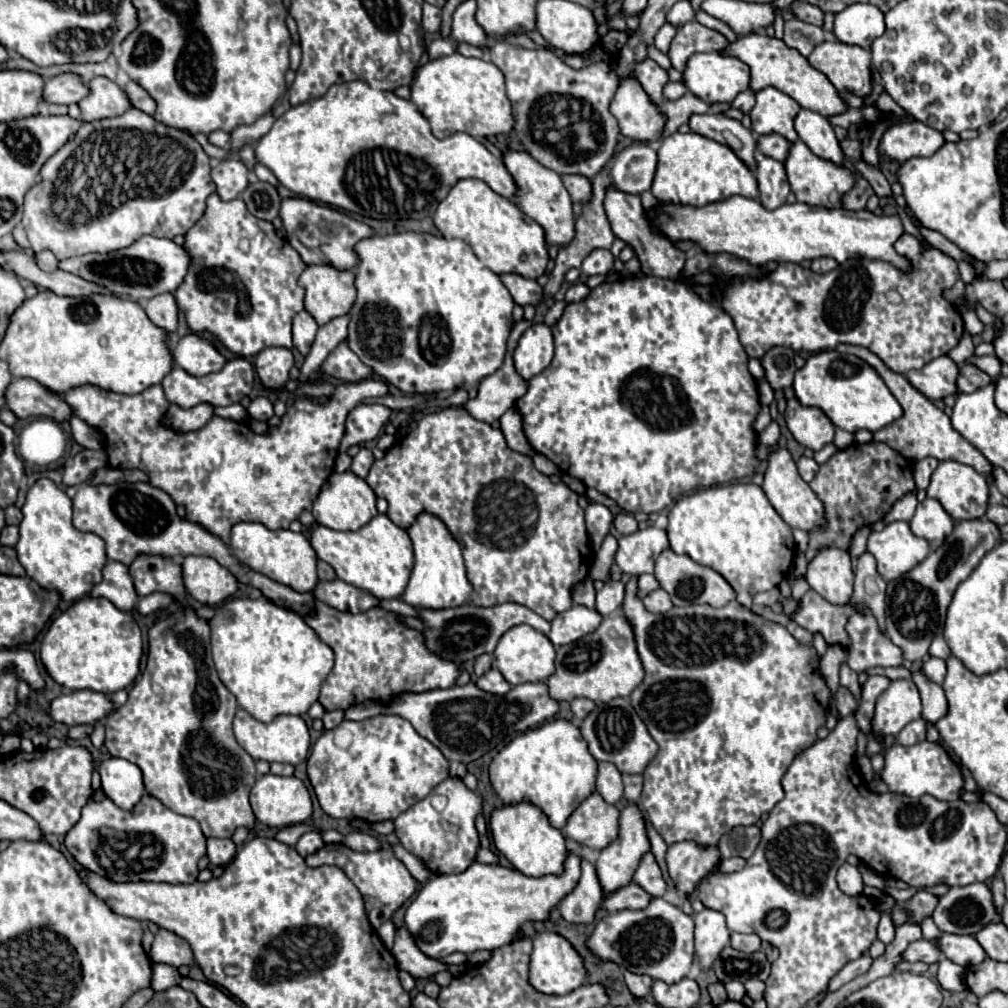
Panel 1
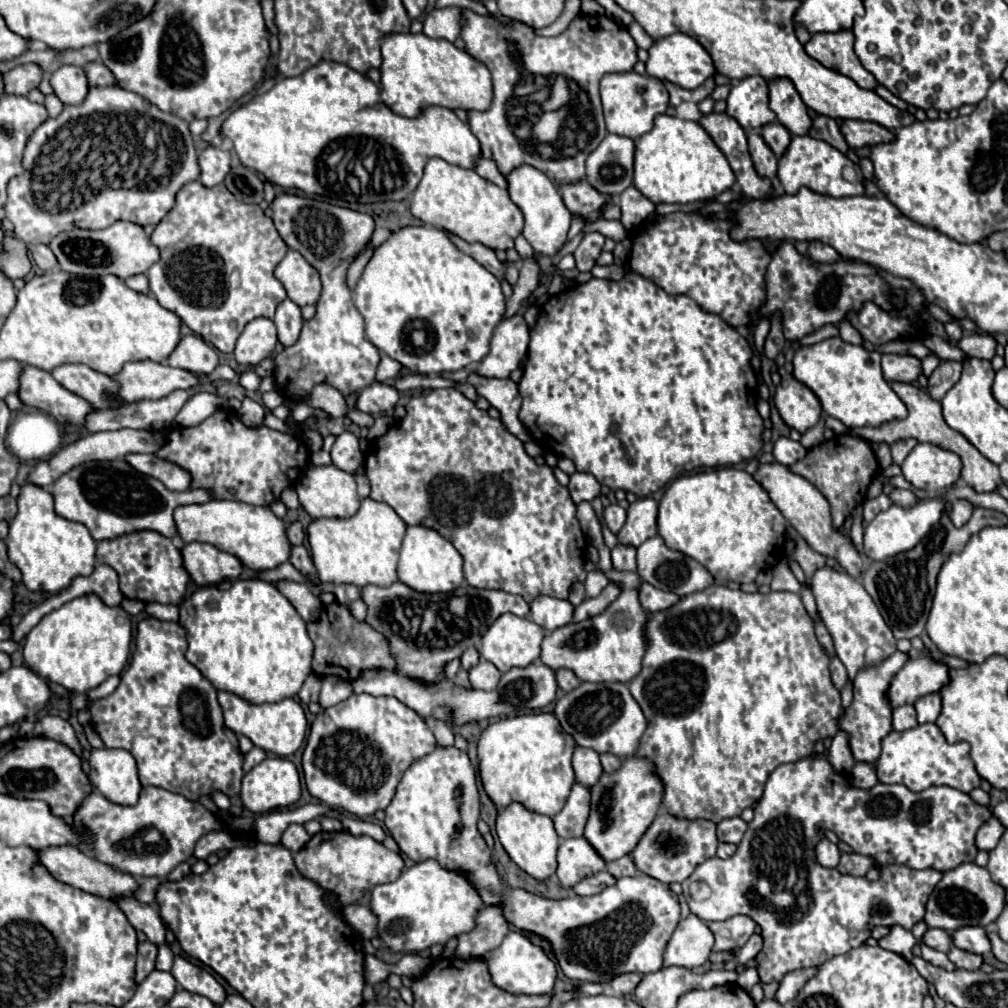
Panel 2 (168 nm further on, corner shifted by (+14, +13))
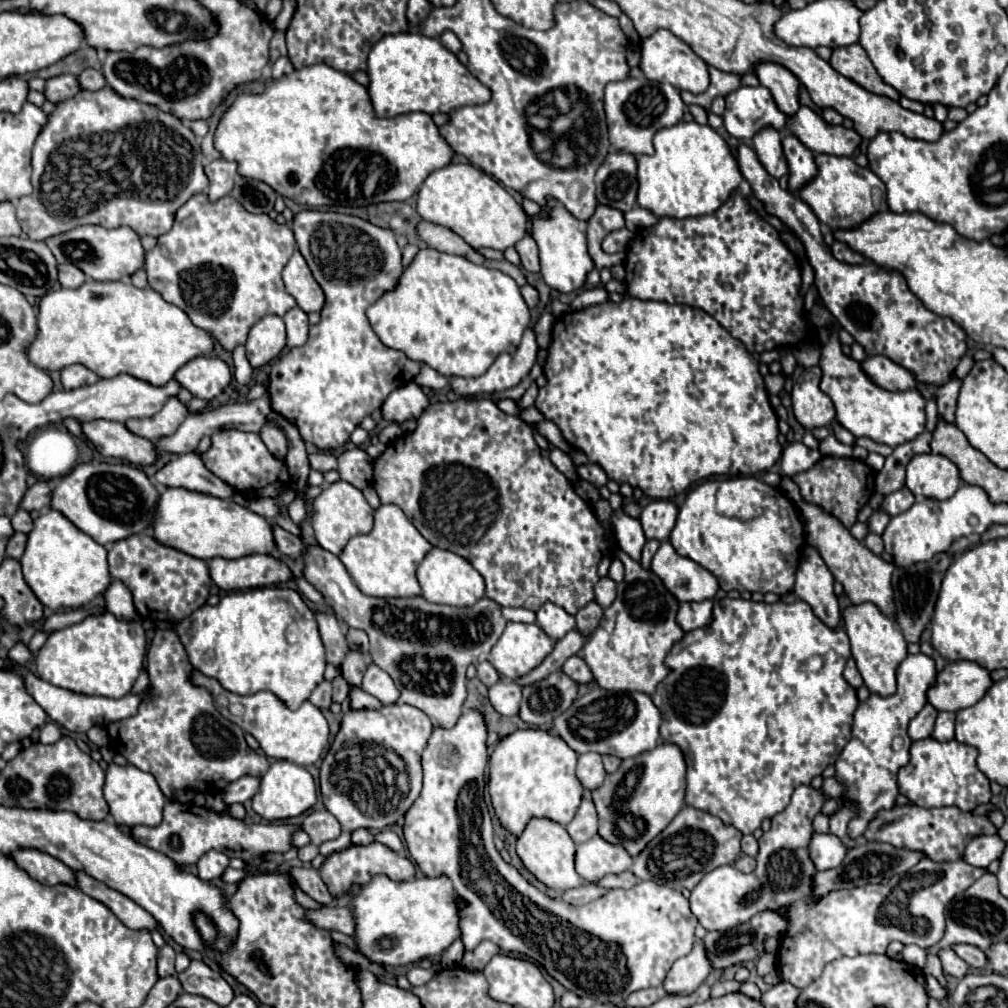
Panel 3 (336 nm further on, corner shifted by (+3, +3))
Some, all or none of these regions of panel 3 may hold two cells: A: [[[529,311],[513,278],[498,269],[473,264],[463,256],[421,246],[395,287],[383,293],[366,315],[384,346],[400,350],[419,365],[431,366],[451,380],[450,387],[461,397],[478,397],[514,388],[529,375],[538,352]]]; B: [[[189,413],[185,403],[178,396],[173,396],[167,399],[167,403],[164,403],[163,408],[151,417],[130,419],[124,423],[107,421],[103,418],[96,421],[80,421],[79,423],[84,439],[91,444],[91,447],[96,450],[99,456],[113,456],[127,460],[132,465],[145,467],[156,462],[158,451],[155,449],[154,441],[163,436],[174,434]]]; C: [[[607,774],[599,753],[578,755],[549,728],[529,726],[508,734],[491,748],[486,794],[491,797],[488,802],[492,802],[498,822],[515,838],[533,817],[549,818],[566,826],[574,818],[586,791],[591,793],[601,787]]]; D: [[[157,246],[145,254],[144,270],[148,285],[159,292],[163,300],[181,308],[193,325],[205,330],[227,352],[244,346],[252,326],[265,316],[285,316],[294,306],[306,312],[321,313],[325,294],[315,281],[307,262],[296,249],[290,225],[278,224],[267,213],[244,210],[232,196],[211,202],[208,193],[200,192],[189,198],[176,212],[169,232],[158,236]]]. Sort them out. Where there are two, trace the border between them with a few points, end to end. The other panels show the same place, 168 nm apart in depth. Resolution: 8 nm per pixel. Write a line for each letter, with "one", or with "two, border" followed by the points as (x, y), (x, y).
A: two, border (530, 326), (523, 331), (512, 352), (501, 352), (480, 375), (453, 376), (450, 379)
B: two, border (124, 422), (124, 425), (133, 433), (153, 441)
C: two, border (578, 755), (575, 762), (575, 775), (586, 790)
D: two, border (296, 249), (282, 268), (281, 279), (284, 289), (297, 304)

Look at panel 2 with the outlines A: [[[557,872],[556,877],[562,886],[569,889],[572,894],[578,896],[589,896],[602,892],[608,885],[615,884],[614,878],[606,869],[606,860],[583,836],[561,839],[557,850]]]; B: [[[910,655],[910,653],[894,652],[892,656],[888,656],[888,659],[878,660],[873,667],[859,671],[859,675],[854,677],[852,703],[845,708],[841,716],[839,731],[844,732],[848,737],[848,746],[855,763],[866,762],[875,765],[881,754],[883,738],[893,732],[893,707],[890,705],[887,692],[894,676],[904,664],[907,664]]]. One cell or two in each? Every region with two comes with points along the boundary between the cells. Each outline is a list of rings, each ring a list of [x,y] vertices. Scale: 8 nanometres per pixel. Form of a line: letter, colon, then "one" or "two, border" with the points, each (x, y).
A: two, border (604, 870), (601, 869), (591, 875), (584, 876), (570, 889)
B: one

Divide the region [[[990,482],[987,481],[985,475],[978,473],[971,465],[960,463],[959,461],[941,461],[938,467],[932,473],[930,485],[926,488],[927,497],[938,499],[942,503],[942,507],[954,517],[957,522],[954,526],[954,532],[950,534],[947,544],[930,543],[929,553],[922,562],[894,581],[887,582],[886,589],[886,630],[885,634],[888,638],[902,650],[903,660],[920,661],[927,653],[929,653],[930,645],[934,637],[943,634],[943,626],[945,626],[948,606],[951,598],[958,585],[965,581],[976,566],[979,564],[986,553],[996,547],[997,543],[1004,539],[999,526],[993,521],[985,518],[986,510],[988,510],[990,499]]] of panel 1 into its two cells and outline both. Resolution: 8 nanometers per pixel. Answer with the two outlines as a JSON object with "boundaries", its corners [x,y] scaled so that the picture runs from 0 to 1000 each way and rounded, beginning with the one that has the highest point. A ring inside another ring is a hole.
{"boundaries":[[[[934,457],[925,469],[923,481],[918,487],[920,493],[931,495],[946,516],[952,518],[977,514],[981,502],[982,482],[978,472],[970,469],[963,461],[951,457]]],[[[979,514],[949,518],[940,541],[923,539],[922,549],[915,558],[896,572],[880,577],[878,629],[895,645],[896,655],[913,656],[922,648],[927,632],[936,629],[940,601],[948,583],[994,535],[996,531],[991,522]]]]}

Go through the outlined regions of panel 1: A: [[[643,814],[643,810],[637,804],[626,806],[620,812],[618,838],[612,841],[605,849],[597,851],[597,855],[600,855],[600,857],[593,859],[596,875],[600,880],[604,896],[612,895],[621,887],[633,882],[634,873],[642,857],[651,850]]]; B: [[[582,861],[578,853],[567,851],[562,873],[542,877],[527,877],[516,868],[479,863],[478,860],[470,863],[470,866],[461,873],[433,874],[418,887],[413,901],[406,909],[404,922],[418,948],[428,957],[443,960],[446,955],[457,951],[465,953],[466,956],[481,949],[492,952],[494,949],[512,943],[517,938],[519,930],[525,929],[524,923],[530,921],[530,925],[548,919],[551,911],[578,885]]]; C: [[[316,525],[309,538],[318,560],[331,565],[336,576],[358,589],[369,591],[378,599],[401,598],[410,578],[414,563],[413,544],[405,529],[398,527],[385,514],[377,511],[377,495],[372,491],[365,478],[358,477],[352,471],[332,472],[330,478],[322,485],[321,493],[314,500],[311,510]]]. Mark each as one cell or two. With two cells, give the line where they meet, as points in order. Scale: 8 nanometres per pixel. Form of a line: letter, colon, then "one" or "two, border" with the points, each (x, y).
A: one
B: one
C: two, border (379, 514), (376, 514), (356, 530), (335, 530), (323, 524), (316, 524)

